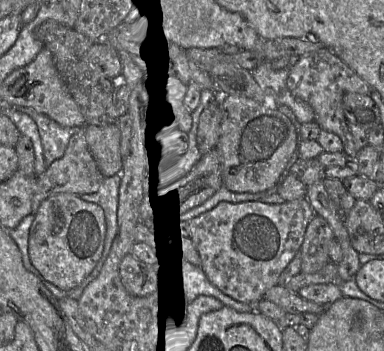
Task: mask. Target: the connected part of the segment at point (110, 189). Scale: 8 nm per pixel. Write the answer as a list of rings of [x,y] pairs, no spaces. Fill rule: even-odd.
[[[118,174],[104,176],[95,192],[87,191],[86,193],[75,193],[80,195],[84,200],[96,202],[102,207],[105,216],[105,238],[116,221],[119,183],[120,176]]]

